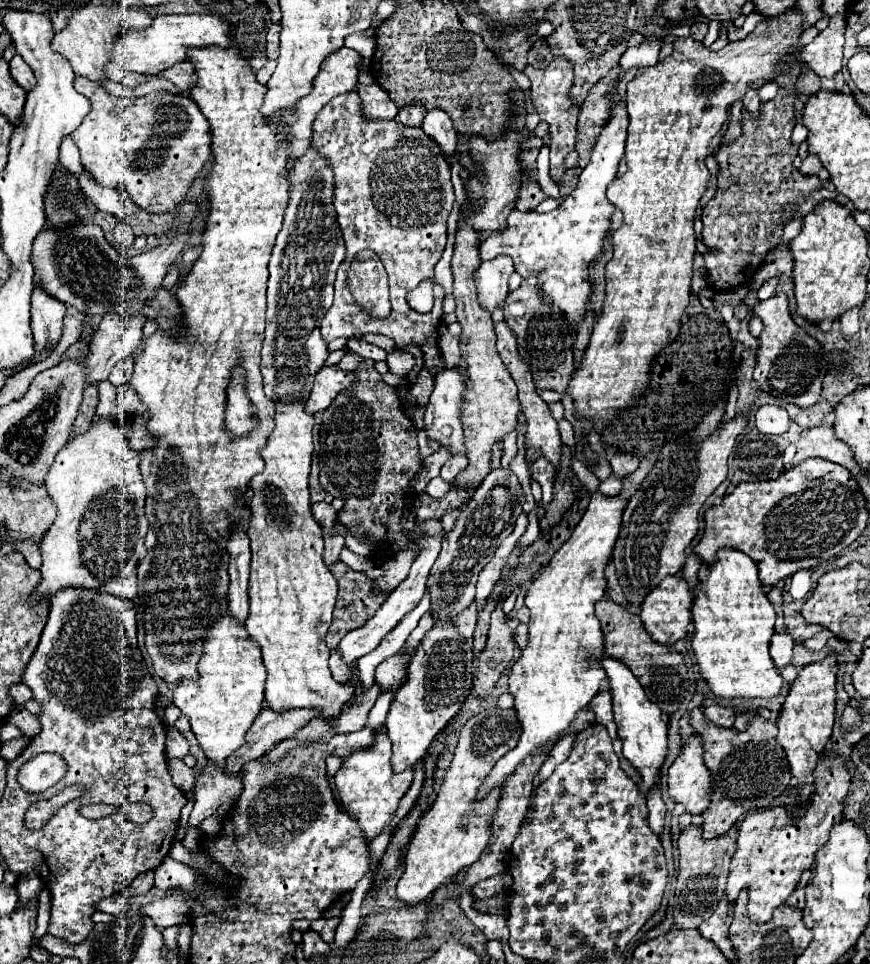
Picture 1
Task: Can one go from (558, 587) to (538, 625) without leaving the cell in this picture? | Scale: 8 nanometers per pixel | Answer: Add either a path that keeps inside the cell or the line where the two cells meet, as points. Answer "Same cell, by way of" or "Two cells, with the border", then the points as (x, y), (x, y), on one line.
Same cell, by way of (549, 607)

